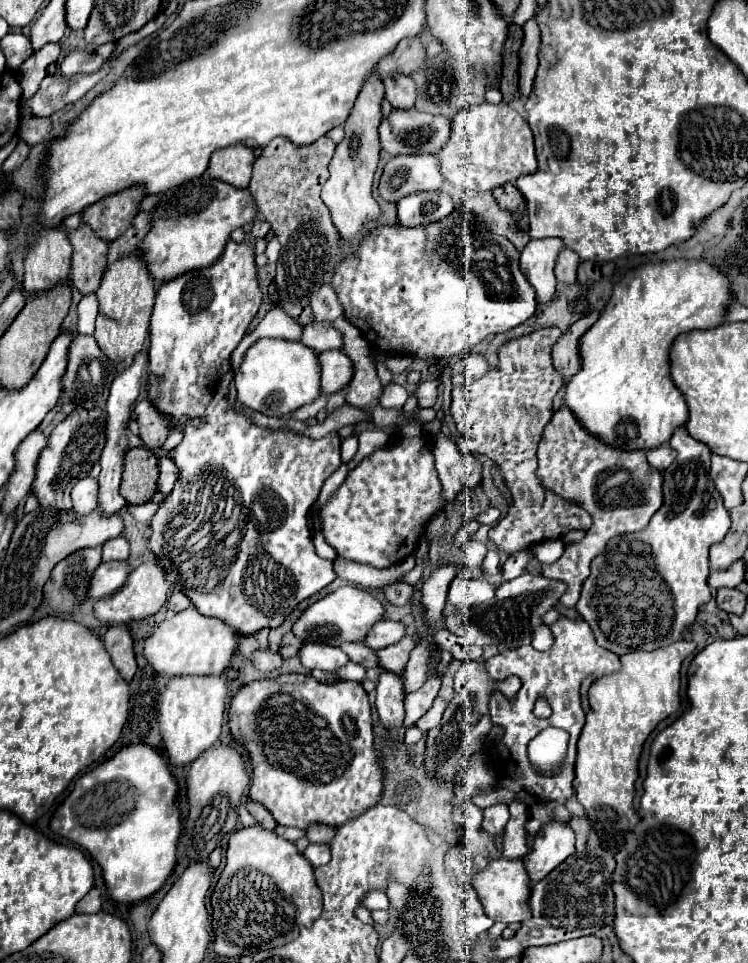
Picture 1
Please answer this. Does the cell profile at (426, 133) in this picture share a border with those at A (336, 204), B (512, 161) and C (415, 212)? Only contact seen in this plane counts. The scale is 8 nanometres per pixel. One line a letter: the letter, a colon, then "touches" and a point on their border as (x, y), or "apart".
A: touches (378, 134)
B: touches (447, 137)
C: apart

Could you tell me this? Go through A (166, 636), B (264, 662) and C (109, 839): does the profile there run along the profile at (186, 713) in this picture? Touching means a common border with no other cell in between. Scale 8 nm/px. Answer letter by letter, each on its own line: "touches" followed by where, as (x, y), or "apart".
A: touches (196, 675)
B: apart
C: touches (166, 760)

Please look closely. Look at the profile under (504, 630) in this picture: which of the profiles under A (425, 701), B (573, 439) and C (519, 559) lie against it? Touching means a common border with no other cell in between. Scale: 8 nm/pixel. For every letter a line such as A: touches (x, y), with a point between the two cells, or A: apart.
A: apart
B: touches (558, 581)
C: touches (514, 577)

